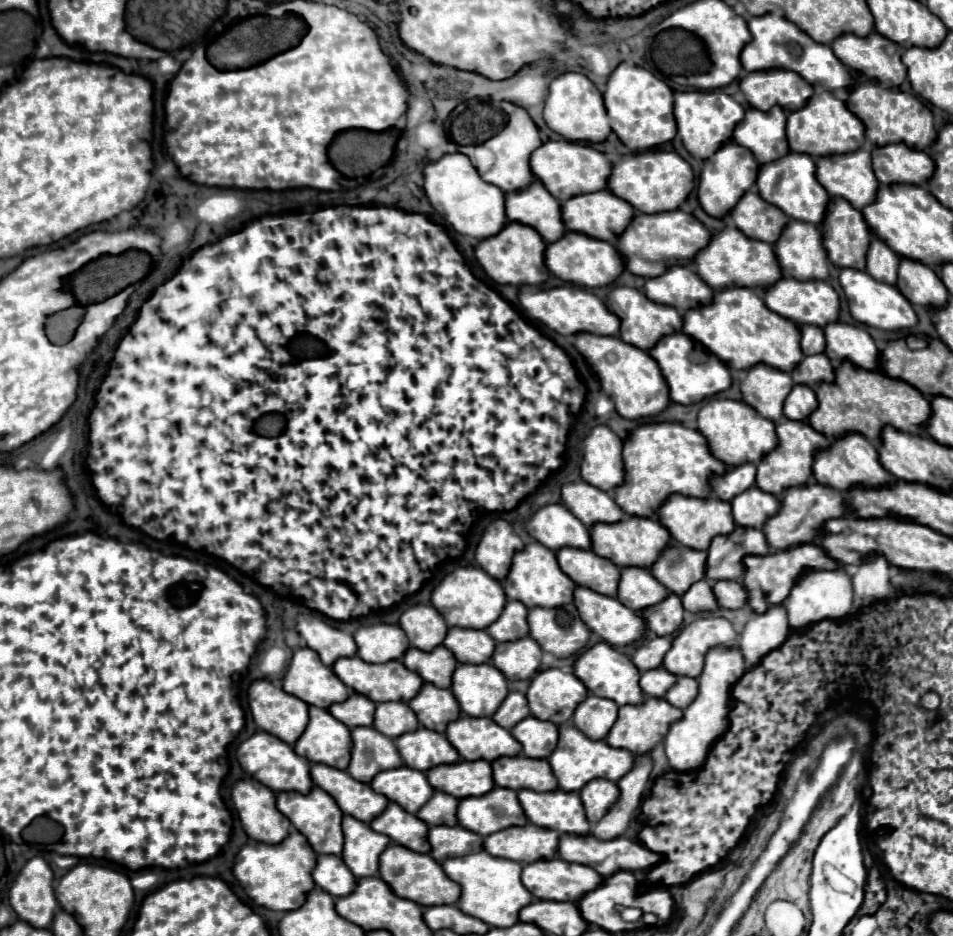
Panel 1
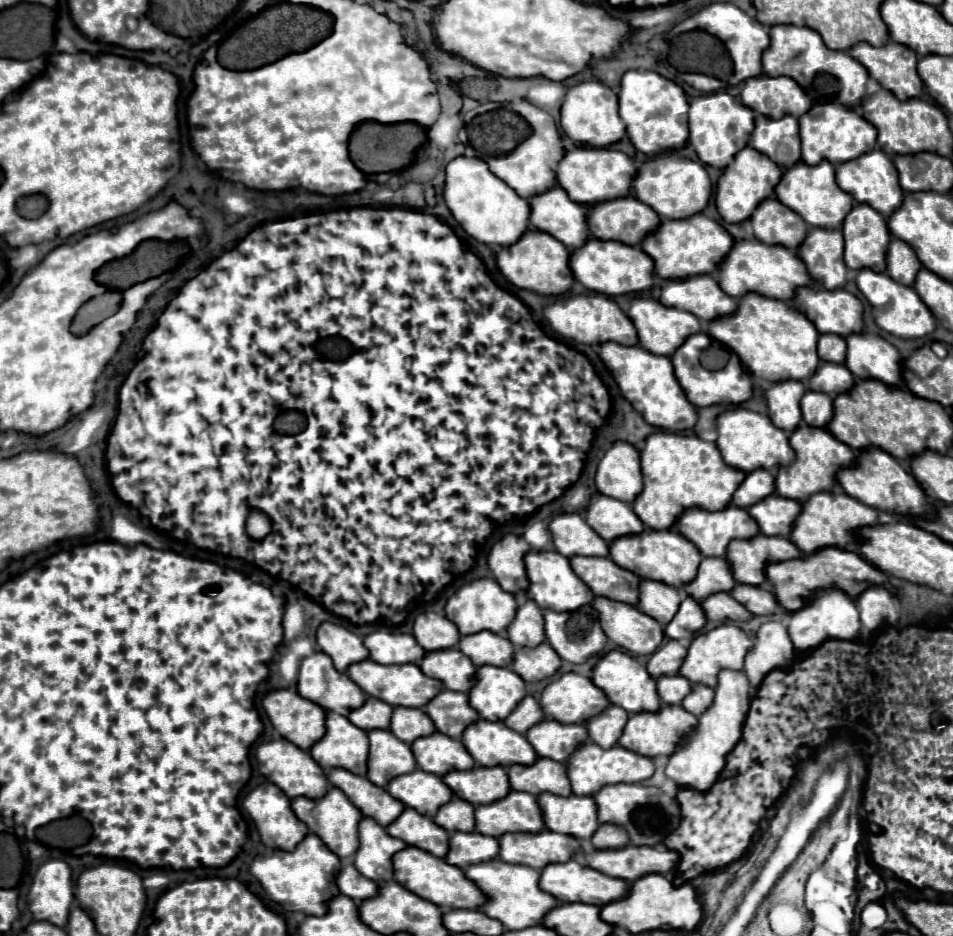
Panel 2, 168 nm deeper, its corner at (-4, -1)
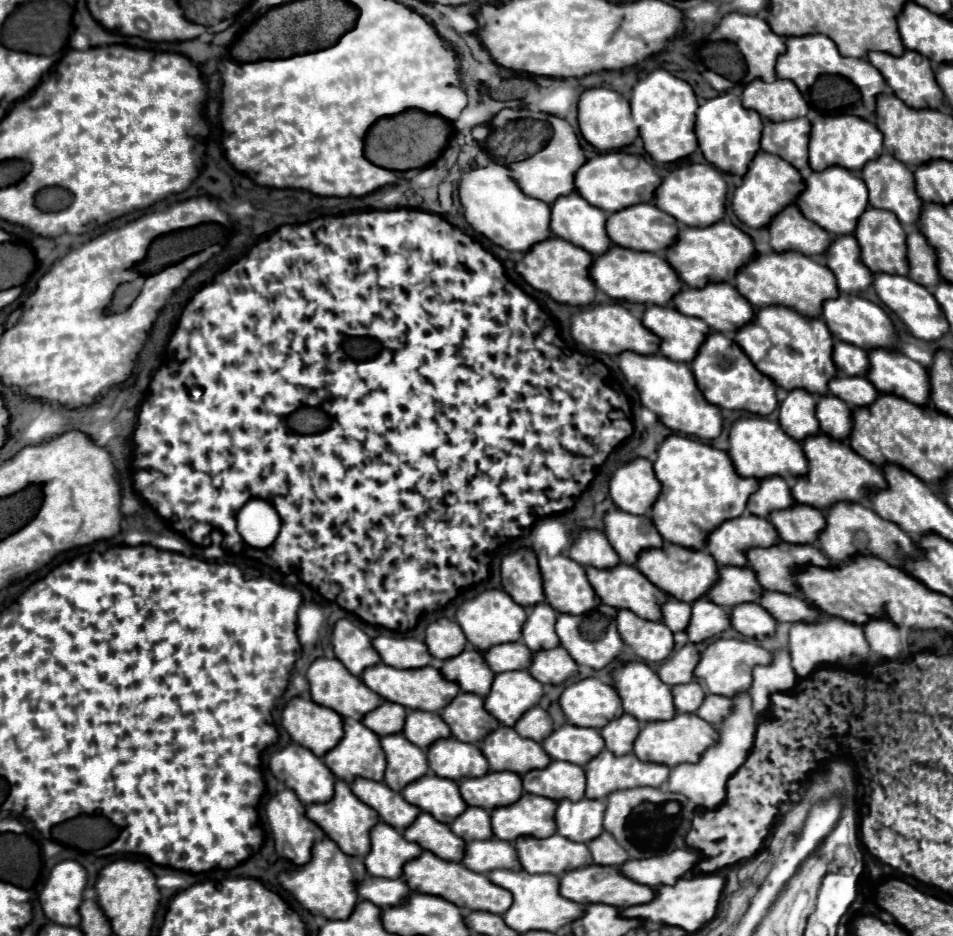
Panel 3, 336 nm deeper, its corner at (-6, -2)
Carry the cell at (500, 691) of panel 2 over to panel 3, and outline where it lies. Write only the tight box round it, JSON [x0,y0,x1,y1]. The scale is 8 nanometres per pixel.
[484,670,542,726]

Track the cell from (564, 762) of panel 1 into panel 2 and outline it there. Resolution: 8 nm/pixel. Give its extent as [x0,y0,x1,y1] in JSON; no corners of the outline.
[566,741,654,795]

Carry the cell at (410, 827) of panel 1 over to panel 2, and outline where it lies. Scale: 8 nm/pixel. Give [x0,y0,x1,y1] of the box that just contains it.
[386,807,450,857]

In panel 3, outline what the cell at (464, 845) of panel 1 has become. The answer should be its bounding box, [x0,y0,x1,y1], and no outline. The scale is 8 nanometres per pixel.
[462,840,520,874]

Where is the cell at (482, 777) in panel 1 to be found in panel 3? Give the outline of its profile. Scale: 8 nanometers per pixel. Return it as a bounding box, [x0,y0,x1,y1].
[458,772,522,810]

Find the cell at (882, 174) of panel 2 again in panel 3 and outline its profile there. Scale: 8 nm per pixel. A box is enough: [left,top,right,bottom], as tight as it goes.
[862,154,922,224]

